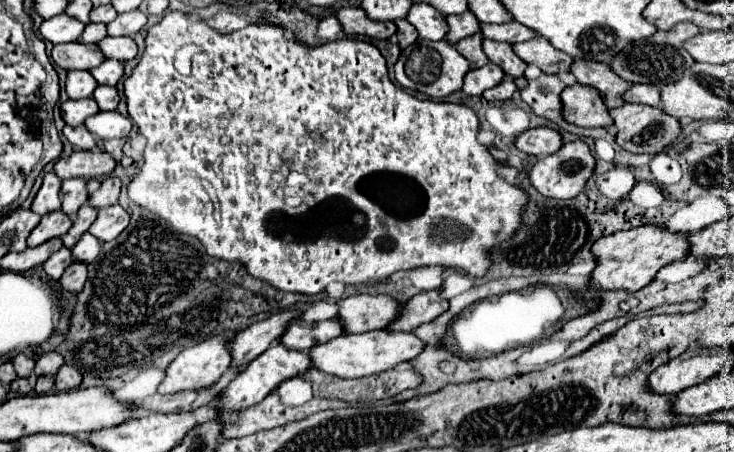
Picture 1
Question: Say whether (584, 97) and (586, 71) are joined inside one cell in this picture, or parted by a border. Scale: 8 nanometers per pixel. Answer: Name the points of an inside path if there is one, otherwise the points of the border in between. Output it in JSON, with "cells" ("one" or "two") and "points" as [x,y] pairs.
{"cells":"two","points":[[577,83],[581,84],[582,86],[592,87],[593,89],[596,89],[597,93],[601,94],[604,104],[609,109]]}

